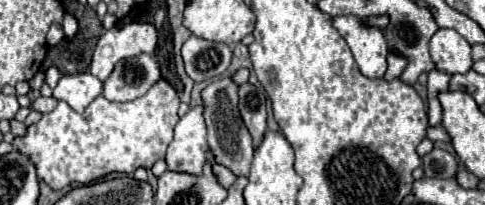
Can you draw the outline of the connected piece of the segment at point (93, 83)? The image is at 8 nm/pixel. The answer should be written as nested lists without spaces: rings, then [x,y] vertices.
[[[85,70],[77,74],[65,74],[53,88],[53,96],[67,102],[75,112],[83,112],[101,94],[101,90],[101,80]]]

